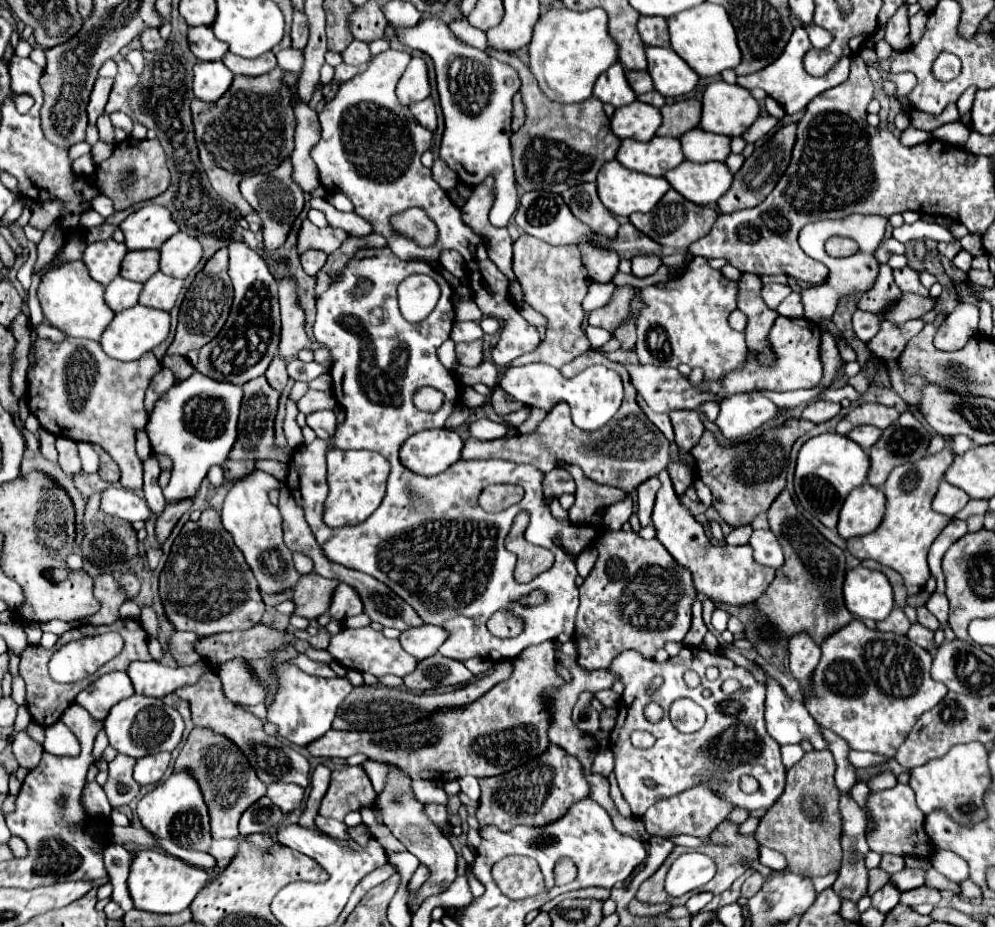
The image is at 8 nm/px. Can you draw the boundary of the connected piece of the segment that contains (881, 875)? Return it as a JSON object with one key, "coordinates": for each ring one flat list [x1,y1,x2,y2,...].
{"coordinates":[[870,869,870,887,868,887,868,895,876,893,880,887,884,887,890,881,890,875,886,871,878,869]]}

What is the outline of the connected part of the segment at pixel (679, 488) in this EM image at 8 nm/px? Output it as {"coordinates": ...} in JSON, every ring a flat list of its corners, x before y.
{"coordinates":[[670,443,670,457,672,457,672,461,670,461,670,465,666,469,670,473,670,479,674,483,676,493,682,497,684,491,692,485,692,471,690,471,688,465,684,465,684,463,678,461,678,453,680,453,678,447,674,443]]}

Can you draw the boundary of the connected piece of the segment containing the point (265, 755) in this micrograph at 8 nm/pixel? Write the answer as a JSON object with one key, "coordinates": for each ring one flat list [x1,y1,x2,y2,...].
{"coordinates":[[214,669,206,671,194,685,180,687,176,691,176,695,190,703,192,723,196,727,208,727,214,733,220,733,226,739,230,739,246,755,248,763,252,765,252,769,256,771,256,775,262,783,270,785,276,781,284,781,284,783,294,783,300,787,308,785,308,773,310,773,308,759,304,755,300,755,298,751,294,751,292,747,284,745,278,737,266,735,262,729,262,721,254,713,250,713,242,705,226,699,222,693,222,681]]}

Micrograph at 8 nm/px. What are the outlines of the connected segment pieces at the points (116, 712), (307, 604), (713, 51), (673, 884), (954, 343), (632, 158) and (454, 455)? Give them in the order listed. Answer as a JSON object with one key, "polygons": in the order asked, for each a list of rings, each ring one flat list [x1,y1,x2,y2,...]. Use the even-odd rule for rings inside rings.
{"polygons":[[[132,695,110,709,108,717,104,719,104,731,108,735,110,747,114,747,120,755,142,759,160,751,172,753,182,739,184,721,178,709,162,703,160,699,146,697,146,695]],[[316,573,300,577,300,581,294,587,294,615,306,617,306,619,318,619,328,611,330,593,336,589,336,581,318,577]],[[704,1,702,5,690,7,668,19,670,47,700,75,718,75,724,69,734,69,740,63,740,49,736,43,736,31,730,23,726,9,718,3]],[[698,851,680,855,668,875,666,875,666,891,670,893,690,893,692,889,698,889,706,885,716,875,716,865,708,855,702,855]],[[958,303,956,309,936,329,934,345,942,351,962,349,970,339,970,333,978,331,978,309,972,303]],[[652,137,646,143,624,139,616,153,620,165,652,177,662,177,666,171,680,165,682,159,680,141,674,137]],[[450,429,420,431,400,447,400,461,418,475,438,475,460,459,462,439]]]}

